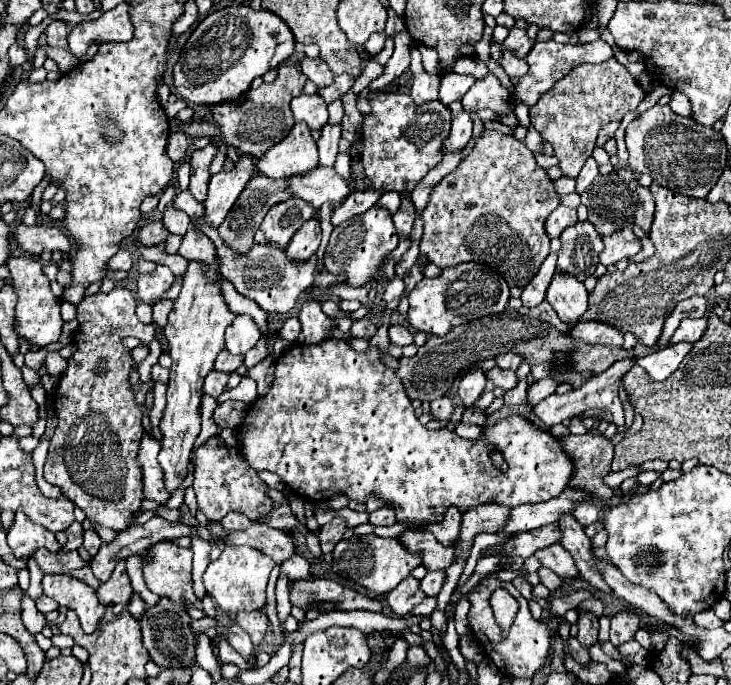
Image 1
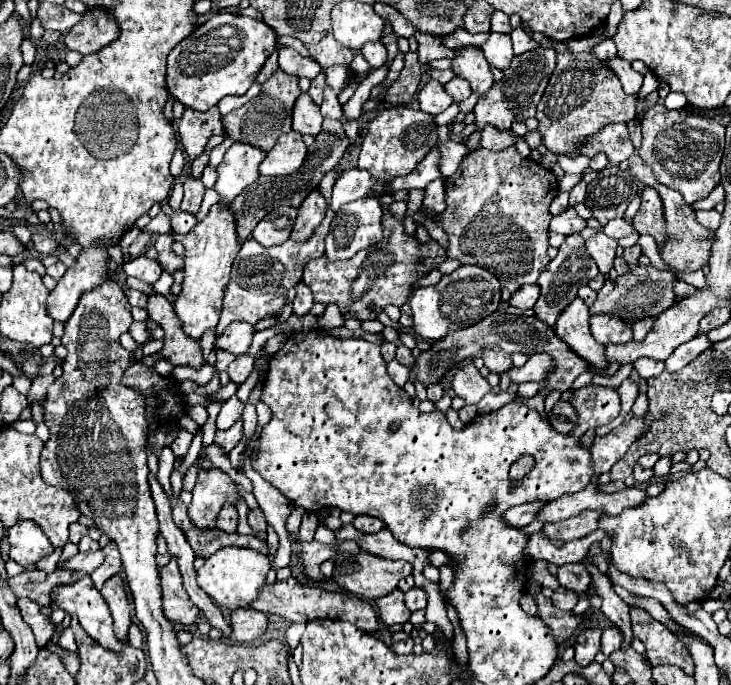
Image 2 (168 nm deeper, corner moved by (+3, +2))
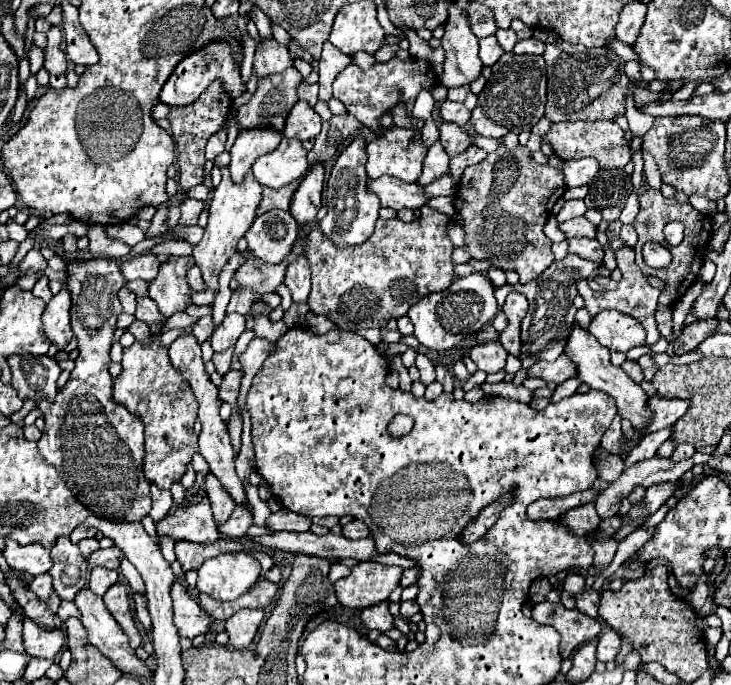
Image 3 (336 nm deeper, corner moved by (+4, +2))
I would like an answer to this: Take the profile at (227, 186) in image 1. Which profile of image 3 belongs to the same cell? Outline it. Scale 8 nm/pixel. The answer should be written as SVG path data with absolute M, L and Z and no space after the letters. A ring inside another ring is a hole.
M251 128L251 130L241 130L235 144L231 146L231 178L233 182L241 182L245 172L253 166L253 162L267 154L273 152L281 142L281 134L273 128Z

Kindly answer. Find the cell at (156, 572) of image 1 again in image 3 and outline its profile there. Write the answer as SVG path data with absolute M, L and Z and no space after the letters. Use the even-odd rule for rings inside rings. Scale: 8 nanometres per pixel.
M175 582L171 588L173 598L173 616L179 634L185 638L195 638L211 630L211 616L187 594L187 590Z

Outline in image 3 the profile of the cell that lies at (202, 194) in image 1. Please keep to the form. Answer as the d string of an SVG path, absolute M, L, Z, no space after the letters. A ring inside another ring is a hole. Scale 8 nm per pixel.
M183 200L181 204L181 218L179 218L179 226L195 226L197 224L197 218L203 210L203 202L199 200Z

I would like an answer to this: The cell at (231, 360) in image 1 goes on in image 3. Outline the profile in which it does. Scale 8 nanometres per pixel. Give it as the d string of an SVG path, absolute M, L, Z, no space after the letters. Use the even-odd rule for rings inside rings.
M227 348L225 352L215 352L213 354L211 360L213 360L213 364L215 364L215 368L221 376L225 376L231 370L231 358L233 358L233 348Z

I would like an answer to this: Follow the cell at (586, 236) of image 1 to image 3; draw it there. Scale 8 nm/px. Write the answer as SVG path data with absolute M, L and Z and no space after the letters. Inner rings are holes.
M567 254L563 260L553 262L551 268L547 268L537 280L531 280L529 284L515 284L513 290L521 292L529 300L529 314L521 322L521 370L515 374L515 384L521 384L527 376L527 370L533 366L537 360L557 360L567 344L567 338L573 330L573 316L575 316L575 306L573 298L577 296L577 282L583 278L589 278L591 272L597 268L597 262L583 260L575 254Z

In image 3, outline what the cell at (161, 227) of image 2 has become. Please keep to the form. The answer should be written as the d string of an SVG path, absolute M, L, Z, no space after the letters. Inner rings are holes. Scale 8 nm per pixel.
M221 168L221 174L223 174L223 180L215 188L213 200L209 204L209 224L205 226L203 240L193 248L193 258L195 258L195 264L199 266L199 270L203 272L205 286L215 292L219 290L217 278L219 278L221 268L237 252L237 242L251 228L251 224L255 220L255 210L261 202L261 184L255 182L251 170L247 172L247 178L243 178L243 182L239 182L239 184L231 182L229 168Z

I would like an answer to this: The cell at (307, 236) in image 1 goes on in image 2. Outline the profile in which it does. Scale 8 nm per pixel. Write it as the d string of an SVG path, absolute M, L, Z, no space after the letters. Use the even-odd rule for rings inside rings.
M314 190L314 194L308 194L308 198L302 202L290 238L296 242L308 240L314 234L316 226L320 226L320 222L324 220L324 214L326 214L326 200L318 194L318 190Z

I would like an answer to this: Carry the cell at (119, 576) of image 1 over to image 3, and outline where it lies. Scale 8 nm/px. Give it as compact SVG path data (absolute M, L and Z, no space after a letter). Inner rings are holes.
M113 584L105 596L103 602L107 606L107 610L111 612L111 616L117 620L117 624L123 628L123 632L129 636L129 644L133 648L139 648L141 644L141 634L135 626L135 620L131 616L131 608L129 608L129 598L127 598L127 590L123 584Z

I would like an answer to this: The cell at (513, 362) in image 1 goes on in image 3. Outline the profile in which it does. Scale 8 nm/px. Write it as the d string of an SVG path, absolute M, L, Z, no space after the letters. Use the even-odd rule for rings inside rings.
M475 342L469 350L469 358L477 364L479 370L491 374L491 372L499 372L505 366L505 358L507 352L503 350L501 342Z

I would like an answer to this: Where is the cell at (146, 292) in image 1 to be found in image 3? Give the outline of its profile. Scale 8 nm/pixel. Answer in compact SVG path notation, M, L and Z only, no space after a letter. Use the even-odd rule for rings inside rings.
M143 254L143 256L135 256L135 258L129 258L121 264L121 272L127 280L153 280L157 276L157 270L159 270L159 260L155 254Z

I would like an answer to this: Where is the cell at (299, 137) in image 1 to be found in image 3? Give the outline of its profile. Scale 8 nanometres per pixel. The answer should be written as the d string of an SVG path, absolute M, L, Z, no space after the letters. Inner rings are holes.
M283 138L273 152L261 156L253 164L255 180L261 186L267 186L273 190L279 190L291 184L293 180L303 178L307 170L309 170L307 150L303 148L301 140L295 140L295 138Z

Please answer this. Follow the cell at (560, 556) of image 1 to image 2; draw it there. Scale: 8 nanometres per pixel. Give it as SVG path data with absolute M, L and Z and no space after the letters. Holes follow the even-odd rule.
M574 562L574 564L562 564L558 566L558 582L574 592L584 592L588 590L590 584L590 574L586 572L586 568L582 566L582 562Z

